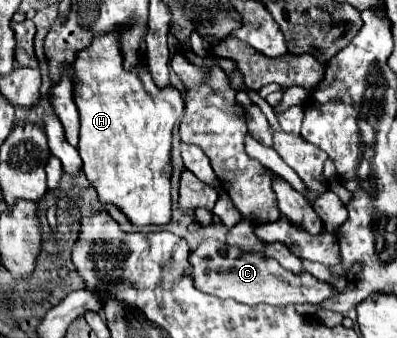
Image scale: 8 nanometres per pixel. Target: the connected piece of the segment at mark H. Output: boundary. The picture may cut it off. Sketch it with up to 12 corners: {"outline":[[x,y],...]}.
{"outline":[[119,31],[77,53],[83,171],[133,225],[171,221],[177,89]]}

